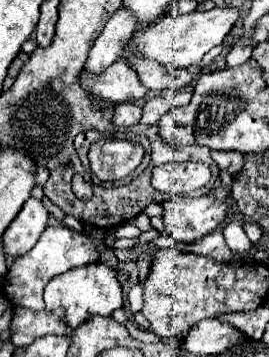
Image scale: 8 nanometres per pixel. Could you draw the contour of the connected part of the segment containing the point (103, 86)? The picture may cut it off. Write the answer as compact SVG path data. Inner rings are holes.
M122 59L106 67L100 75L88 73L86 69L80 73L80 87L96 97L104 97L104 101L124 103L124 101L140 101L146 97L146 89L140 85L136 71L130 69Z

